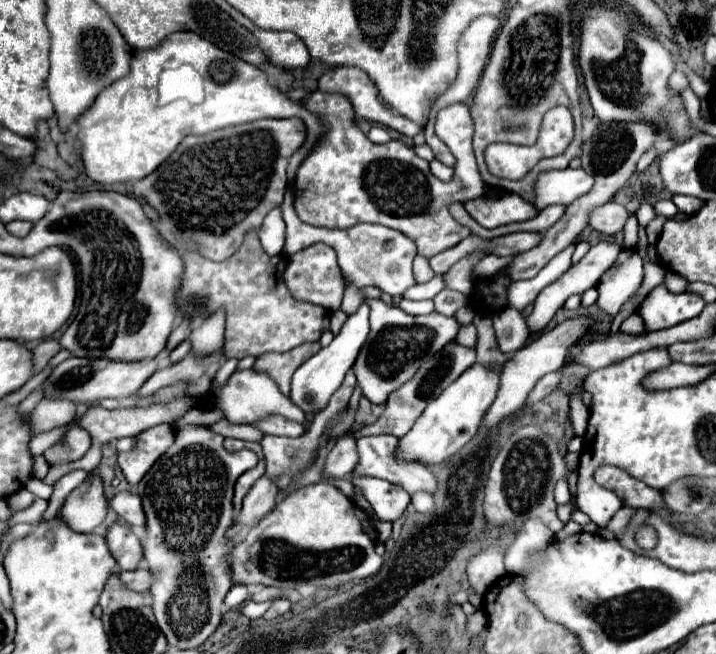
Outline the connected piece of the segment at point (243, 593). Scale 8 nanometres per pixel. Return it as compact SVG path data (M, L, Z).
M236 583L236 585L228 591L224 605L226 605L228 609L232 609L232 607L240 607L246 599L248 599L248 587L246 587L246 585Z

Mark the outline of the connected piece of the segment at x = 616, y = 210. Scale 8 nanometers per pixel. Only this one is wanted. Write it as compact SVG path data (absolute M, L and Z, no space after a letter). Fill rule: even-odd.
M608 201L608 203L590 211L588 223L590 223L590 227L594 227L600 233L614 235L614 233L622 231L626 219L628 219L628 211L622 205Z

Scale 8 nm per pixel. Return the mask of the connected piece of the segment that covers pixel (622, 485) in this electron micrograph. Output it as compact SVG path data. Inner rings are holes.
M600 465L594 471L594 479L598 485L614 491L626 507L656 509L656 507L664 505L660 491L644 485L642 481L630 477L626 471L618 469L614 465Z

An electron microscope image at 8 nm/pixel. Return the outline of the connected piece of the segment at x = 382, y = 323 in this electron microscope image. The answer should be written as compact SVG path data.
M366 299L370 307L370 335L354 363L358 385L362 393L376 405L384 403L388 393L406 383L420 367L420 357L432 351L440 351L444 343L450 343L458 333L458 323L454 317L444 317L440 313L412 317L400 307L390 307L382 299Z

